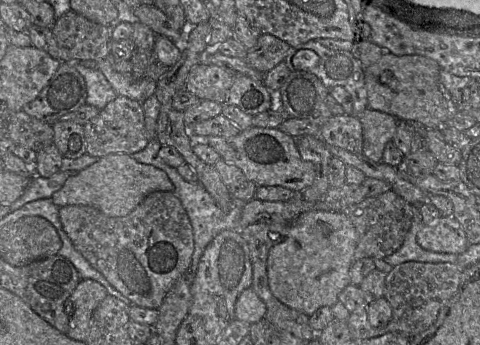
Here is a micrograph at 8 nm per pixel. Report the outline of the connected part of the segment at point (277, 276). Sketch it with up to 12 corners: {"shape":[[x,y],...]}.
{"shape":[[310,210],[267,258],[273,295],[311,316],[351,283],[342,211]]}

